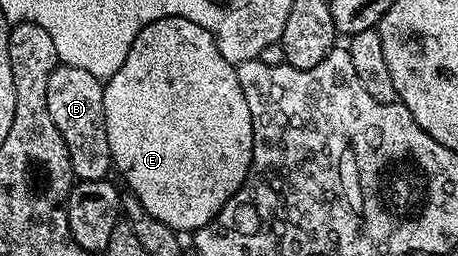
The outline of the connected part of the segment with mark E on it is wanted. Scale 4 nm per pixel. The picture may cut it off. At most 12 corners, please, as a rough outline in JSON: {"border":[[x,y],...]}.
{"border":[[149,23],[103,94],[153,219],[208,225],[253,119],[214,32]]}

